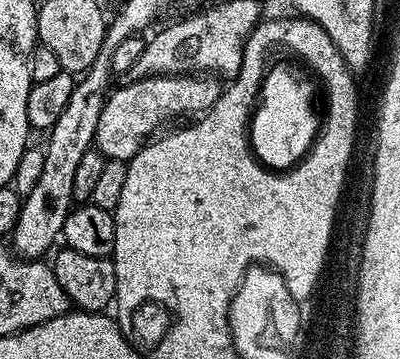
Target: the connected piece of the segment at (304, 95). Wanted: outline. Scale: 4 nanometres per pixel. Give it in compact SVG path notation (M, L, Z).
M283 61L266 70L258 103L250 118L247 133L251 151L271 171L287 171L293 168L312 149L320 132L321 113L317 111L315 87L301 71L302 66L297 65Z

